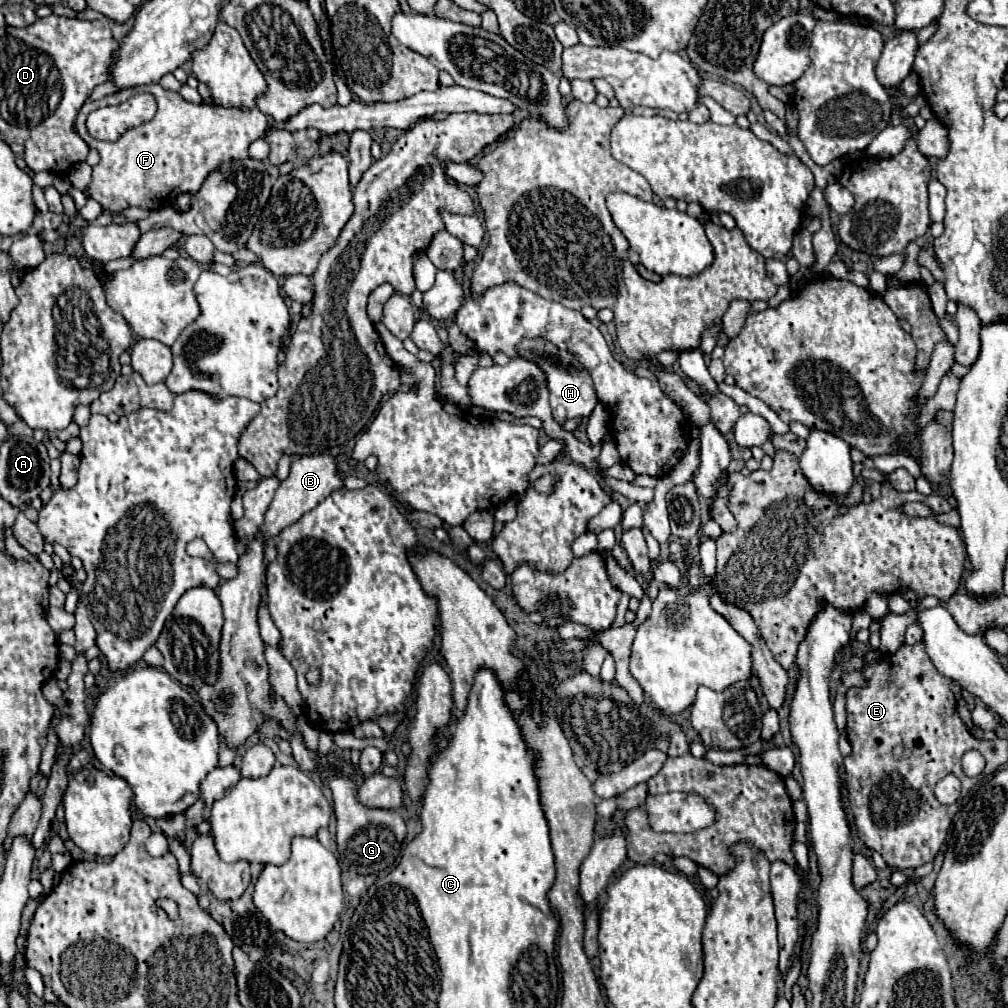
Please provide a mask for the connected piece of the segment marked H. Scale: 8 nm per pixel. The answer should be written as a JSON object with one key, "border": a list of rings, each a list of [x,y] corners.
{"border":[[[522,338],[518,342],[516,350],[518,350],[520,358],[526,358],[526,360],[538,364],[540,370],[546,374],[546,386],[548,386],[548,394],[550,394],[552,414],[560,424],[570,418],[576,418],[576,416],[582,416],[582,418],[590,416],[598,398],[596,398],[590,374],[584,368],[578,368],[582,364],[576,360],[574,354],[556,348],[554,344],[550,344],[544,338]]]}

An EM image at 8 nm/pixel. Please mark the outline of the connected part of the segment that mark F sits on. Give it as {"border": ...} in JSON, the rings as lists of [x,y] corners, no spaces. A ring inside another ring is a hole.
{"border":[[[160,84],[128,88],[102,100],[86,102],[78,112],[78,134],[100,152],[100,162],[92,168],[88,194],[106,212],[118,212],[128,206],[160,210],[172,206],[184,192],[198,192],[202,180],[224,160],[242,160],[248,156],[248,146],[262,138],[268,118],[256,108],[222,108],[212,104],[186,102],[178,92],[164,90]],[[138,92],[150,92],[156,98],[158,110],[150,122],[126,130],[114,142],[100,142],[86,130],[86,116],[102,106],[122,104]]]}

